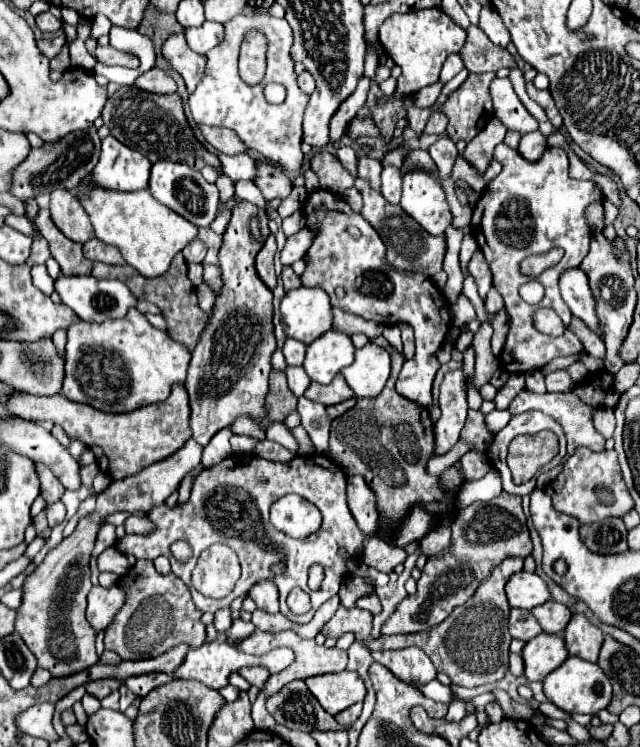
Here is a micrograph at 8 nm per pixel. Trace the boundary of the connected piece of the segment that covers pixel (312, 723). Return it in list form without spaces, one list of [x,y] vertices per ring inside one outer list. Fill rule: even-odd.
[[[291,681],[291,685],[285,685],[279,693],[271,695],[267,699],[267,711],[273,715],[273,719],[279,725],[285,725],[289,729],[299,731],[349,731],[349,725],[339,725],[335,717],[331,717],[319,701],[311,695],[311,691],[305,687],[305,681]]]

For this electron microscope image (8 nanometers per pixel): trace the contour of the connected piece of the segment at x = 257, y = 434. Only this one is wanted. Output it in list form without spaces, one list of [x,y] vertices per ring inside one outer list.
[[[237,417],[231,425],[229,425],[229,429],[233,431],[233,435],[251,435],[251,437],[255,437],[255,439],[265,439],[265,433],[263,433],[263,429],[259,429],[259,425],[255,425],[255,421],[251,421],[249,417]]]

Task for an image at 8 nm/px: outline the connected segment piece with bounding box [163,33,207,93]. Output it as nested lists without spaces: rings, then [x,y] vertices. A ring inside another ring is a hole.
[[[175,33],[167,39],[167,43],[163,45],[163,57],[165,61],[183,75],[185,83],[187,83],[187,89],[189,93],[195,91],[197,83],[203,79],[205,75],[205,63],[207,63],[207,57],[205,55],[199,55],[195,53],[187,41],[185,41],[185,35],[183,33]]]

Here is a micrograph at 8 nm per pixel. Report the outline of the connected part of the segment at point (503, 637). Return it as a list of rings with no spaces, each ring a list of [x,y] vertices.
[[[509,557],[501,561],[493,571],[491,577],[475,591],[475,595],[461,607],[455,607],[451,615],[441,621],[437,627],[421,633],[407,633],[407,635],[387,635],[375,641],[367,641],[367,647],[373,651],[385,649],[405,649],[405,647],[419,647],[427,653],[433,661],[437,671],[443,671],[455,679],[455,683],[463,687],[475,687],[481,683],[495,683],[503,679],[509,669],[509,603],[505,597],[505,583],[507,579],[523,569],[523,557]]]

